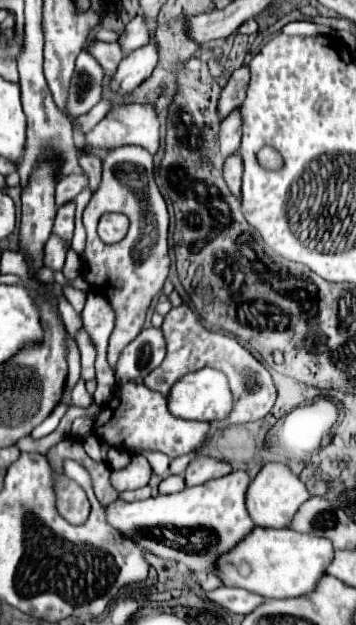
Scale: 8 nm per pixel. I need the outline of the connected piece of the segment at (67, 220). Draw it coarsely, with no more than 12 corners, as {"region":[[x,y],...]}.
{"region":[[74,201],[58,207],[54,235],[66,241],[74,231]]}

